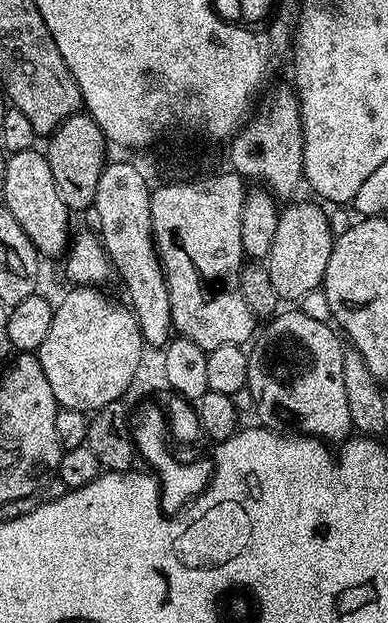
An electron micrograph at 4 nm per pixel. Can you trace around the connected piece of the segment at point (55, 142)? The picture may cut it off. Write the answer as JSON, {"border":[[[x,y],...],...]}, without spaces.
{"border":[[[86,113],[71,115],[46,140],[45,154],[49,161],[49,169],[53,169],[53,181],[57,185],[57,193],[61,193],[61,201],[72,212],[78,213],[92,206],[97,193],[97,181],[101,181],[101,173],[109,162],[107,138],[99,131],[99,127]]]}

